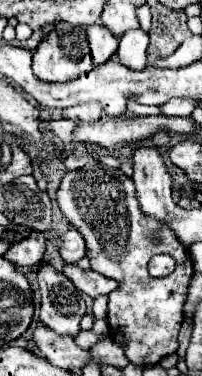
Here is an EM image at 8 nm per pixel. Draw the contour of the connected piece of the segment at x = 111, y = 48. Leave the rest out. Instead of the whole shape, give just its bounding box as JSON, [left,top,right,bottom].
[86,22,118,66]

